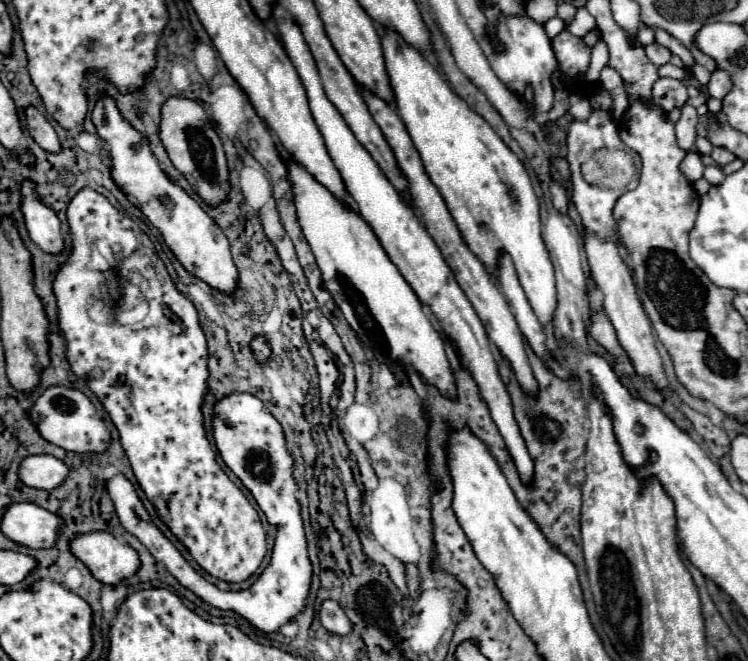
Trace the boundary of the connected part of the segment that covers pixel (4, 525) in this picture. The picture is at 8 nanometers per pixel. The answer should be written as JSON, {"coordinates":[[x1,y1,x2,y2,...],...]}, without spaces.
{"coordinates":[[15,503,1,521,1,531,19,545,31,549,53,547,63,527,63,519,35,503]]}

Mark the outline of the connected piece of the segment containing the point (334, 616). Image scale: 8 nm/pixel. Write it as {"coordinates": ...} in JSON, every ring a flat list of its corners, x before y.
{"coordinates":[[327,599,327,601,321,605,319,615,321,615,323,627,325,627,329,633,341,635,341,637,345,637,345,635,351,633,351,621,349,621,349,617,345,615,345,611,343,611,335,601,329,601,329,599]]}

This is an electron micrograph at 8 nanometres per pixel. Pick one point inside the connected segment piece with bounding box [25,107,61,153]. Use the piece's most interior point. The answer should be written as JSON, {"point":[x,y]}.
{"point":[44,135]}

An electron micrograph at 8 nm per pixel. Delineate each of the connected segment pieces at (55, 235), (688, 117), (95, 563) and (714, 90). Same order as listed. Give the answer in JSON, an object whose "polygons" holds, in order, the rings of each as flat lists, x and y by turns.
{"polygons":[[[31,181,23,183,23,201,21,211,25,217,25,225,33,243,37,243,45,253,59,255,63,253,63,237,61,237,61,223,53,209,45,207,39,197,35,195,35,187]],[[685,103,681,107,681,119,675,123,677,143,683,151,695,151,695,137,697,137,697,109]],[[103,531,75,537,71,551,91,569,93,577,105,585,117,585,141,567,139,555,129,543]],[[717,69,711,75,711,81,707,85,707,91,709,91,711,97,723,99,731,91,731,75,727,71,723,71,723,69]]]}

